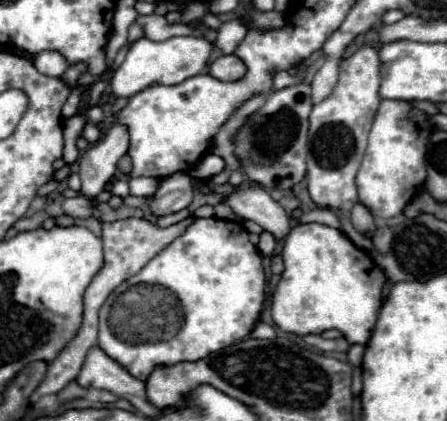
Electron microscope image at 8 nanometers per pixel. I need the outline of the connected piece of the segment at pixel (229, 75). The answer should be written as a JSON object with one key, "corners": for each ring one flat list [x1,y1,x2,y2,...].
{"corners":[[223,55,209,65,209,73,221,81,239,81,247,73,247,67,237,55]]}

